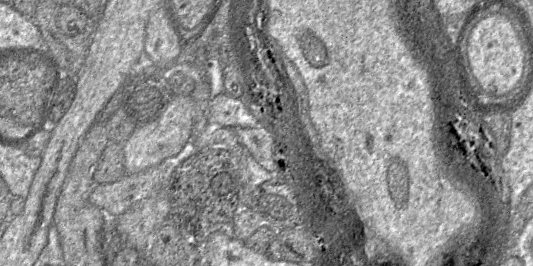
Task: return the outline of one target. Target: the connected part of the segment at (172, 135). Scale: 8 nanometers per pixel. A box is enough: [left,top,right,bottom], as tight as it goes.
[123,95,195,174]

